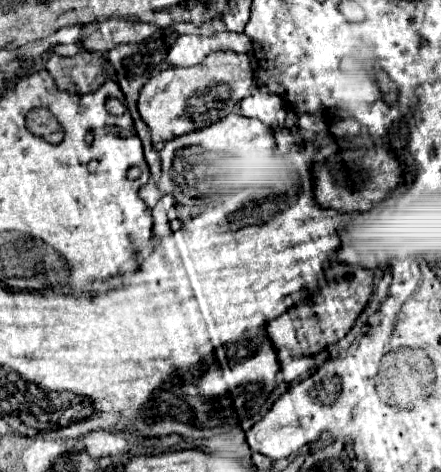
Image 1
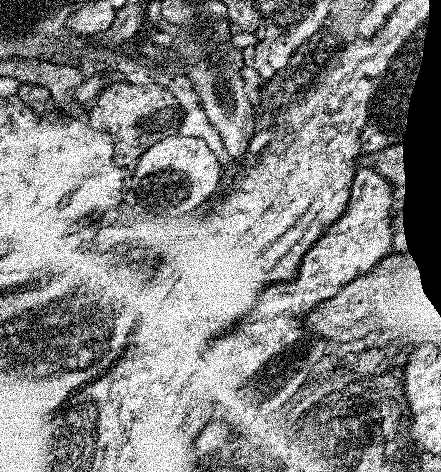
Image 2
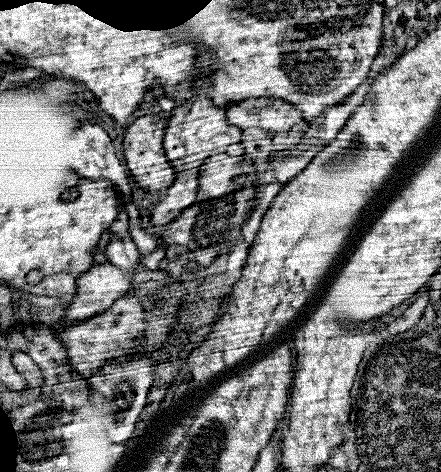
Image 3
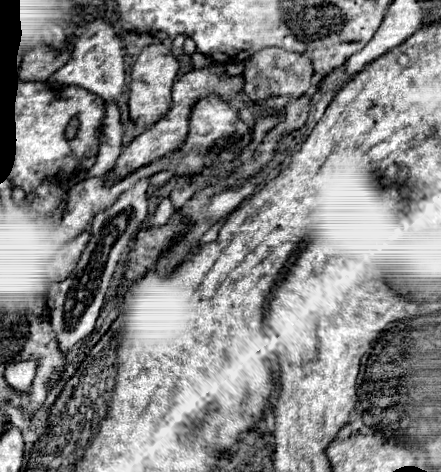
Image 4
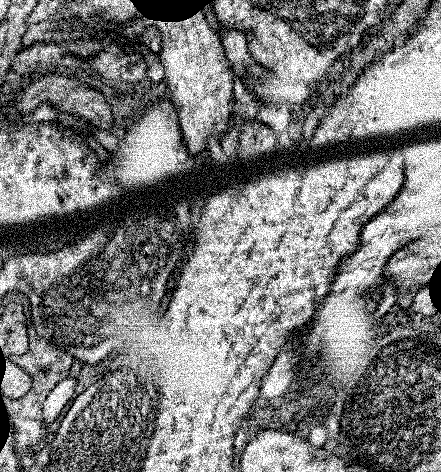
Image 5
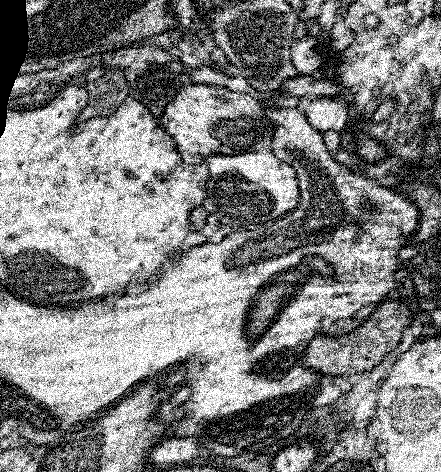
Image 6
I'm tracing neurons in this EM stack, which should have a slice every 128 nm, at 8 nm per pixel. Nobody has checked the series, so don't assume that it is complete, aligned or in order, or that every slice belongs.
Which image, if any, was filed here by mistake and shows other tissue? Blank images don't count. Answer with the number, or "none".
none

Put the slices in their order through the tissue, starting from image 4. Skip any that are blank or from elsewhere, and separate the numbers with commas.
4, 3, 5, 2, 6, 1

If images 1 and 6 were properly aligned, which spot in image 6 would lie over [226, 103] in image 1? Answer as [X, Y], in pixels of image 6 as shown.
[264, 139]

